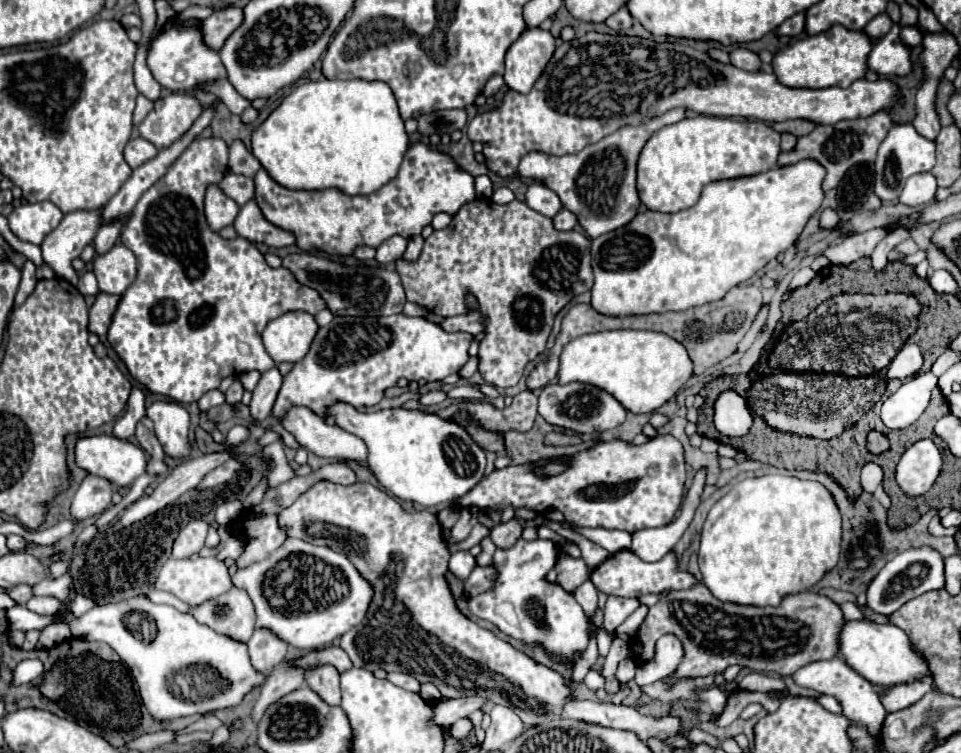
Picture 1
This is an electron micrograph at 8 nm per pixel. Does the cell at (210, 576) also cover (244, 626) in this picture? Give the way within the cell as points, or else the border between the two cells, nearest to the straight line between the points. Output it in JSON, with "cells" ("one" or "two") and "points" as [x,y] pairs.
{"cells":"two","points":[[191,609],[195,609],[196,606],[201,606],[204,602],[229,592],[233,586]]}

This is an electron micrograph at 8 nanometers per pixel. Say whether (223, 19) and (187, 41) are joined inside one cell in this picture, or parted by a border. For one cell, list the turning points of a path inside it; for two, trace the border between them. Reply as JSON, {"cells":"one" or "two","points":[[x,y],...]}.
{"cells":"two","points":[[197,20],[197,27],[201,32],[202,42],[204,42],[204,44],[208,48],[219,51]]}

